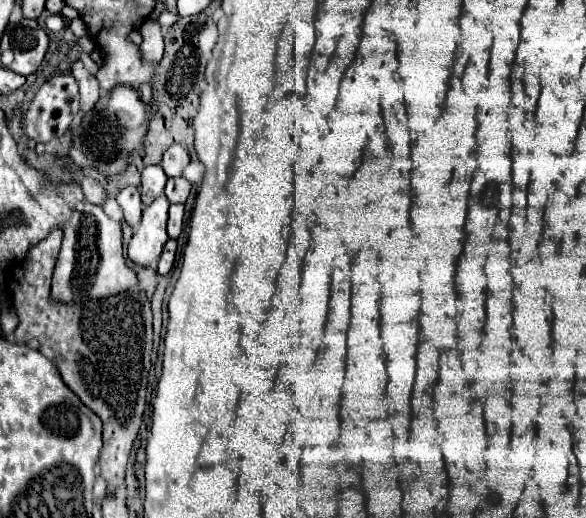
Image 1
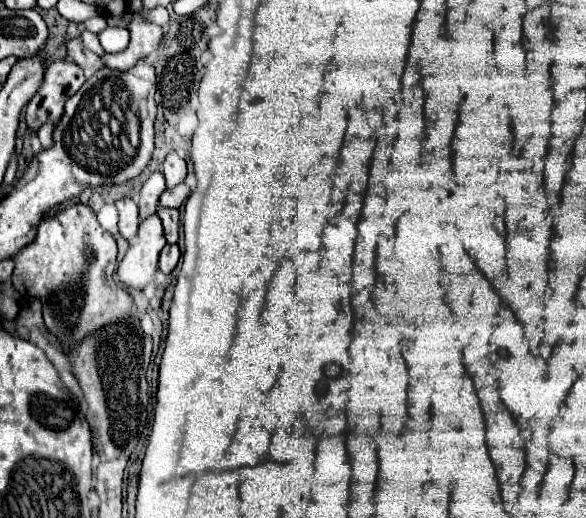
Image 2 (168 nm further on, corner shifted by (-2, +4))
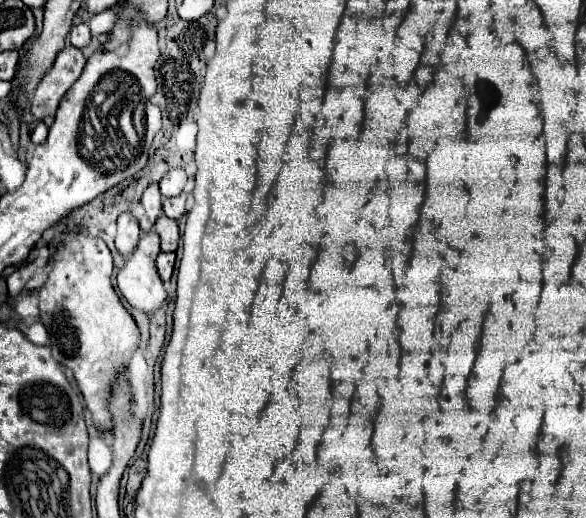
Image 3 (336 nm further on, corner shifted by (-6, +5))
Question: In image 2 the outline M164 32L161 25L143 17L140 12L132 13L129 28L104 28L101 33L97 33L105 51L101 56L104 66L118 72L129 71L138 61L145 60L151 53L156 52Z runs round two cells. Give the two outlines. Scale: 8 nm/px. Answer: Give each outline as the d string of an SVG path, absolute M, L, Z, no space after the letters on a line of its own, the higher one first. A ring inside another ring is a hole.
M132 13L132 18L129 24L129 45L126 49L117 53L104 53L101 56L104 66L111 70L118 70L118 72L129 71L129 69L134 68L138 64L138 61L145 60L151 53L156 52L159 48L159 44L162 42L165 29L161 25L153 23L149 18L143 17L143 15L138 13Z
M108 26L108 28L104 28L101 33L97 34L100 44L106 53L123 51L129 45L129 28Z

